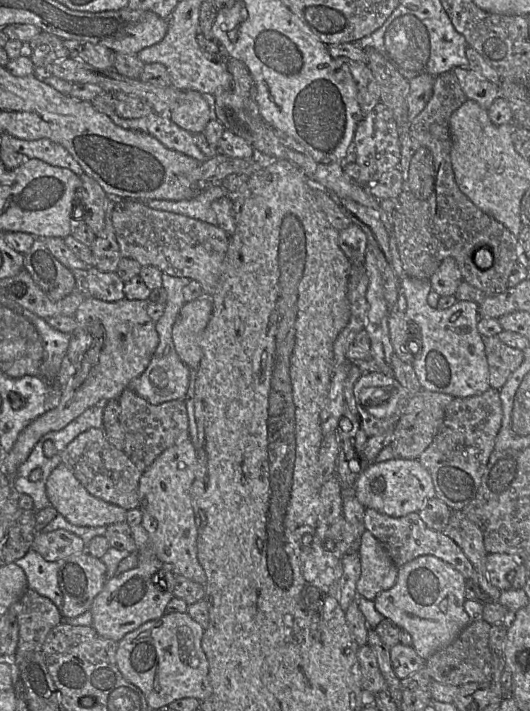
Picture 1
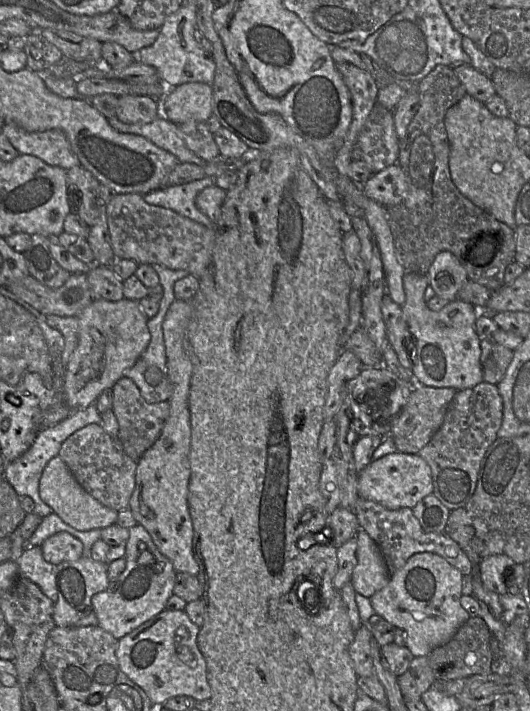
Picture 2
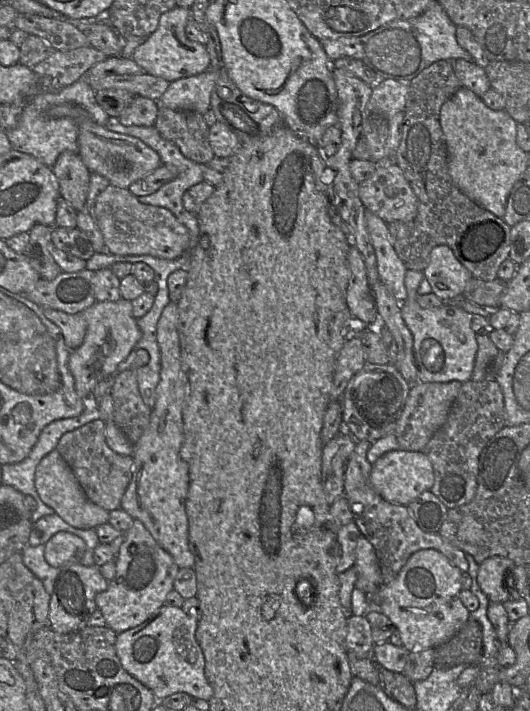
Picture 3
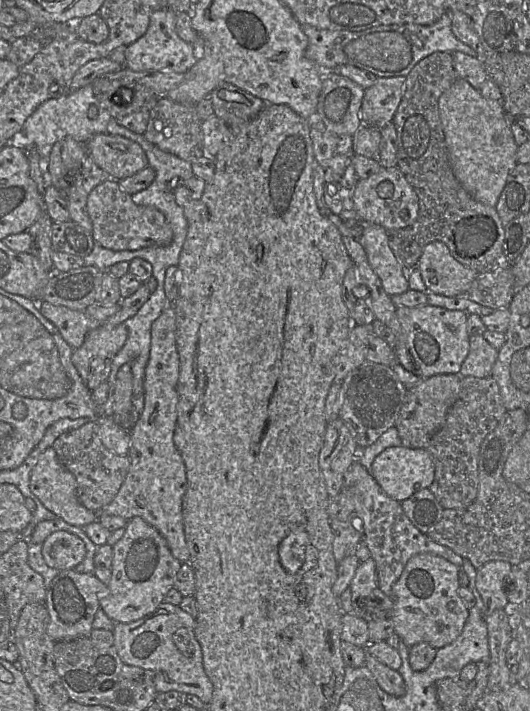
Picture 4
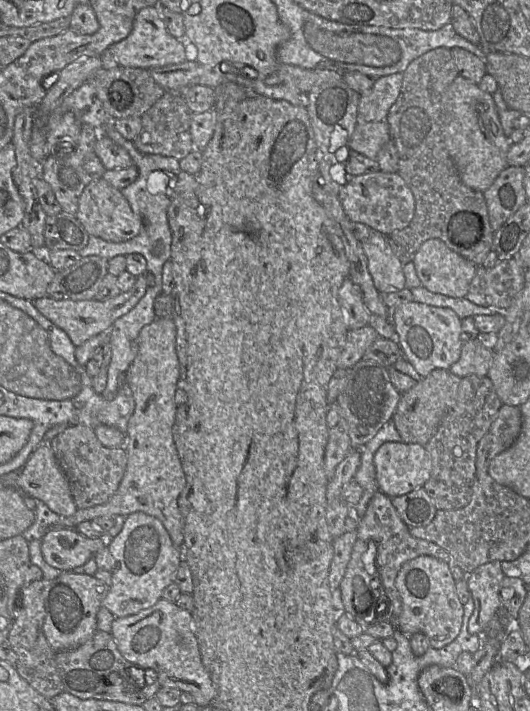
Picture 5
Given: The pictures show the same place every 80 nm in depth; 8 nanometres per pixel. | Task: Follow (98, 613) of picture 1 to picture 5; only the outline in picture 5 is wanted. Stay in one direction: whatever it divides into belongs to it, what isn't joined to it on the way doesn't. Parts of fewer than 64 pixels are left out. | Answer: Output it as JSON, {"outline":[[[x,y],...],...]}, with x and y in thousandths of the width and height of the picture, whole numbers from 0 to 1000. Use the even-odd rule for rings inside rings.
{"outline":[[[270,720],[238,726],[232,744],[204,761],[204,771],[215,783],[215,797],[194,854],[219,869],[245,866],[292,851],[311,827],[330,819],[336,797],[345,789],[343,774],[328,767],[306,734]]]}

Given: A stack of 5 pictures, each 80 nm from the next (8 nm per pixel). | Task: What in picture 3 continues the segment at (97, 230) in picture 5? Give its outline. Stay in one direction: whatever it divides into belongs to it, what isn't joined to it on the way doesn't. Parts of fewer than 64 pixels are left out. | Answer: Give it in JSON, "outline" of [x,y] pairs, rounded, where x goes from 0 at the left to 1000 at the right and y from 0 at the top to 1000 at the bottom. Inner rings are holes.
{"outline":[[[202,262],[179,280],[179,314],[194,331],[198,350],[226,360],[281,359],[328,366],[358,352],[358,331],[317,294],[268,287],[242,266]]]}

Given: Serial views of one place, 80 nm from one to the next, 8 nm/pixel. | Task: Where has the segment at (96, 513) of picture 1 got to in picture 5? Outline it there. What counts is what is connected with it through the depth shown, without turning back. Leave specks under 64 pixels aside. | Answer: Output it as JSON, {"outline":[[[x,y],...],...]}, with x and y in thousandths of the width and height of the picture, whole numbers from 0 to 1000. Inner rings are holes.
{"outline":[[[77,623],[32,664],[30,686],[45,696],[74,702],[117,729],[147,717],[134,695],[130,677],[102,636],[89,623]]]}

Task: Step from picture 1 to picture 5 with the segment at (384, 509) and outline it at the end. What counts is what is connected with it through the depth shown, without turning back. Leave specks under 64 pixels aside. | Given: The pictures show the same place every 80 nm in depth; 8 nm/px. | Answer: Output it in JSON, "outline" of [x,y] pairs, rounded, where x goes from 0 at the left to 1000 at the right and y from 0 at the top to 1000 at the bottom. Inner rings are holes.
{"outline":[[[726,622],[708,639],[709,674],[715,688],[736,700],[770,695],[798,684],[815,667],[815,648],[804,626]]]}

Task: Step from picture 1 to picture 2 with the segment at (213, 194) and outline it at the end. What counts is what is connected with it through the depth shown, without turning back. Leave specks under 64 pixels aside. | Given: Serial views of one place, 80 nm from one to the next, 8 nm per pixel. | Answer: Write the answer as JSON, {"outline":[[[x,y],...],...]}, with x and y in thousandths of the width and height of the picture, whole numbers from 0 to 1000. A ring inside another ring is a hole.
{"outline":[[[387,249],[349,259],[306,263],[270,274],[270,278],[281,288],[323,294],[342,304],[402,321],[404,315],[398,309],[368,288],[372,274],[385,264],[402,260],[406,260],[404,250]]]}

